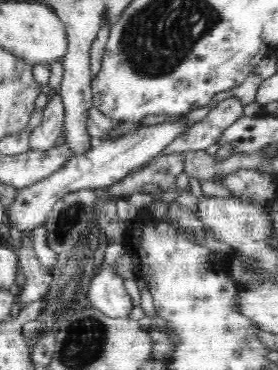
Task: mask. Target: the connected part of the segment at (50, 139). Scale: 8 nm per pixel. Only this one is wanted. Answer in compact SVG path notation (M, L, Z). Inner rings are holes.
M59 90L54 96L48 98L43 108L42 123L34 128L29 139L30 150L50 150L54 148L64 129L64 103Z

